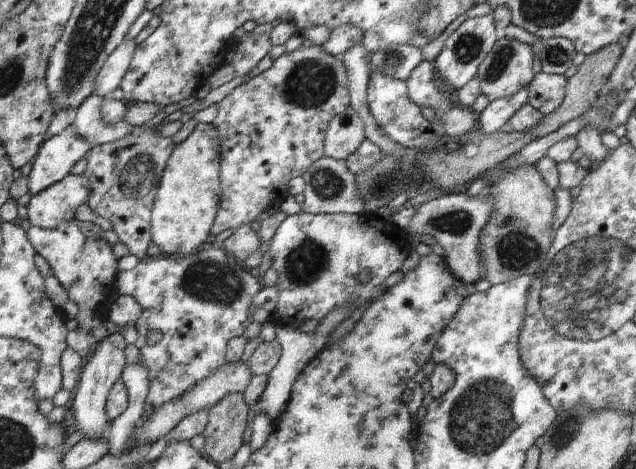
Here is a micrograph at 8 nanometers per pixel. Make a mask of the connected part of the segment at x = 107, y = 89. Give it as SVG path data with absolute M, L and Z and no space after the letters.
M129 40L129 42L121 44L115 50L115 54L105 64L101 76L97 78L97 92L95 92L97 96L109 98L113 94L113 90L121 88L123 78L129 72L131 62L133 62L133 58L137 54L137 48L139 48L139 42L137 40Z

